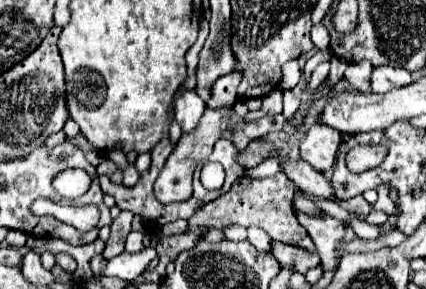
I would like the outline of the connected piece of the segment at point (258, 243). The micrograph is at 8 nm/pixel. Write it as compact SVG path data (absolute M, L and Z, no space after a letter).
M249 226L247 228L247 240L251 240L251 244L257 248L257 250L267 250L269 252L269 246L271 246L271 238L259 230L257 226Z

